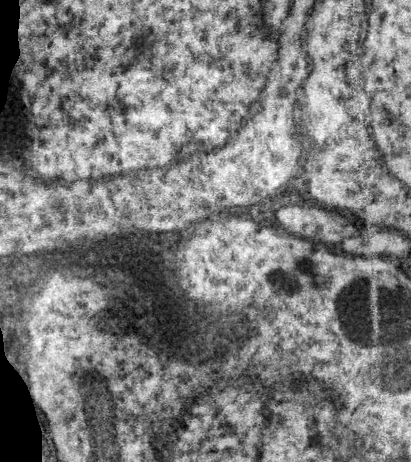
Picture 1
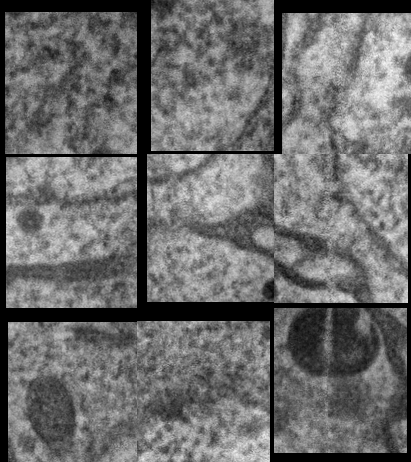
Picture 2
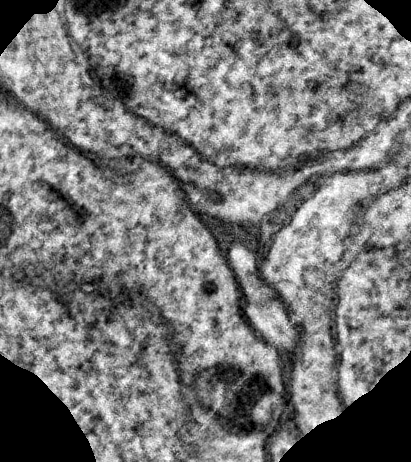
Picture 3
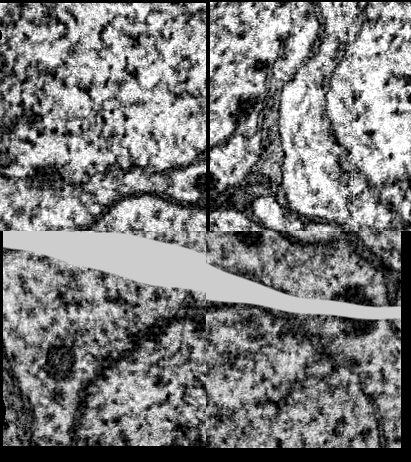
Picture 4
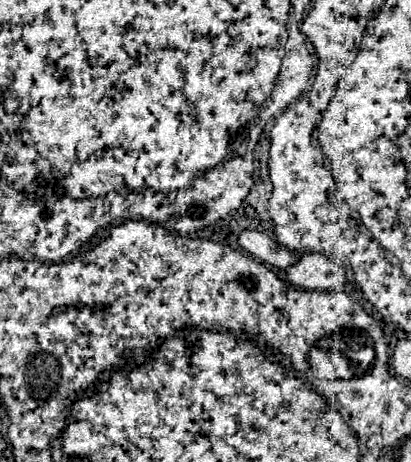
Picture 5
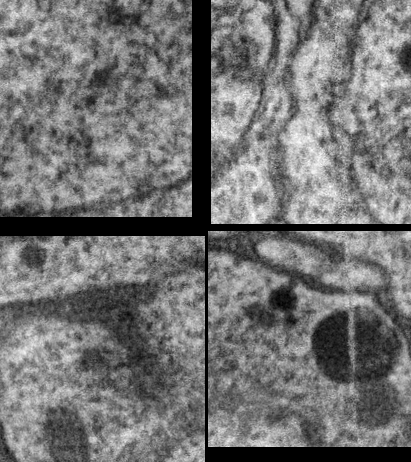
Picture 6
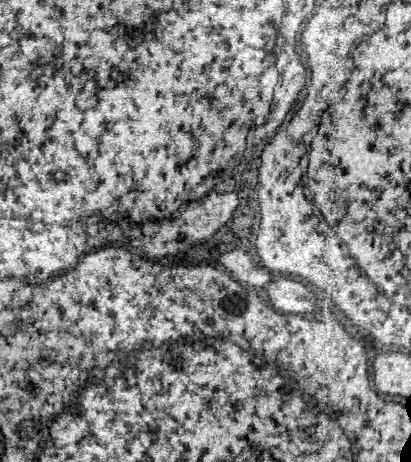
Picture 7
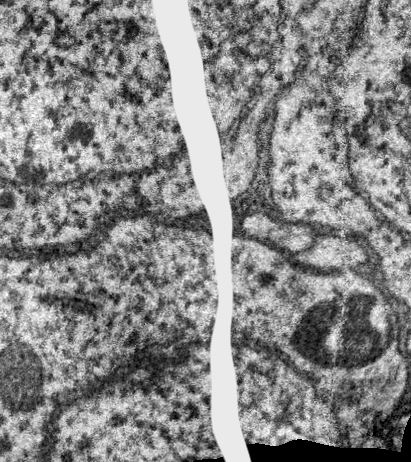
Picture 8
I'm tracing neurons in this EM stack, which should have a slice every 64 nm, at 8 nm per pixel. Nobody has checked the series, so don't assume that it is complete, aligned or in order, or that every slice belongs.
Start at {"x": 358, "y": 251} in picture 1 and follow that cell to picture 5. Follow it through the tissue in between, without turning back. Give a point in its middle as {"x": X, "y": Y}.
{"x": 313, "y": 271}

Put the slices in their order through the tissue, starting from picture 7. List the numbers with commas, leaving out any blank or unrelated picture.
7, 4, 5, 3, 8, 2, 6, 1

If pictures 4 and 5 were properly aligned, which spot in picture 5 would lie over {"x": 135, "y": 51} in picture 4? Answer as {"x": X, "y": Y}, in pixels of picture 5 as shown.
{"x": 136, "y": 65}

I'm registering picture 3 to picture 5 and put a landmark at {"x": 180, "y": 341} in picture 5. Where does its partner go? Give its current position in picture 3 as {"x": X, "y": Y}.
{"x": 119, "y": 285}

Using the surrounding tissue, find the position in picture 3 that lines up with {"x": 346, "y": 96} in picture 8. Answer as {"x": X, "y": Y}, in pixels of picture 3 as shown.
{"x": 388, "y": 218}

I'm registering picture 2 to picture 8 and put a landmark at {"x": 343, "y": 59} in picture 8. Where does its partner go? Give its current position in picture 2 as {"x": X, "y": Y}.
{"x": 340, "y": 88}

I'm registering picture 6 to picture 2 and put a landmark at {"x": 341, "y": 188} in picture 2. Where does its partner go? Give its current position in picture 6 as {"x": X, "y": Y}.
{"x": 356, "y": 199}

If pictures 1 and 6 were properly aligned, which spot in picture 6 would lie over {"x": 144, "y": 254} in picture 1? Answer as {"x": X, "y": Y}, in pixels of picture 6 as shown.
{"x": 120, "y": 306}

